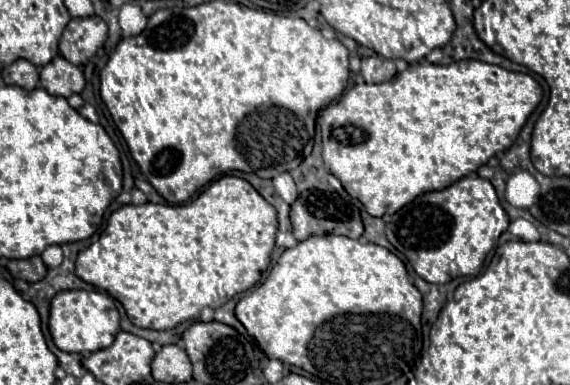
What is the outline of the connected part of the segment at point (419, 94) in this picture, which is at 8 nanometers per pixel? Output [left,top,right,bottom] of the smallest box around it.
[319,59,543,217]

